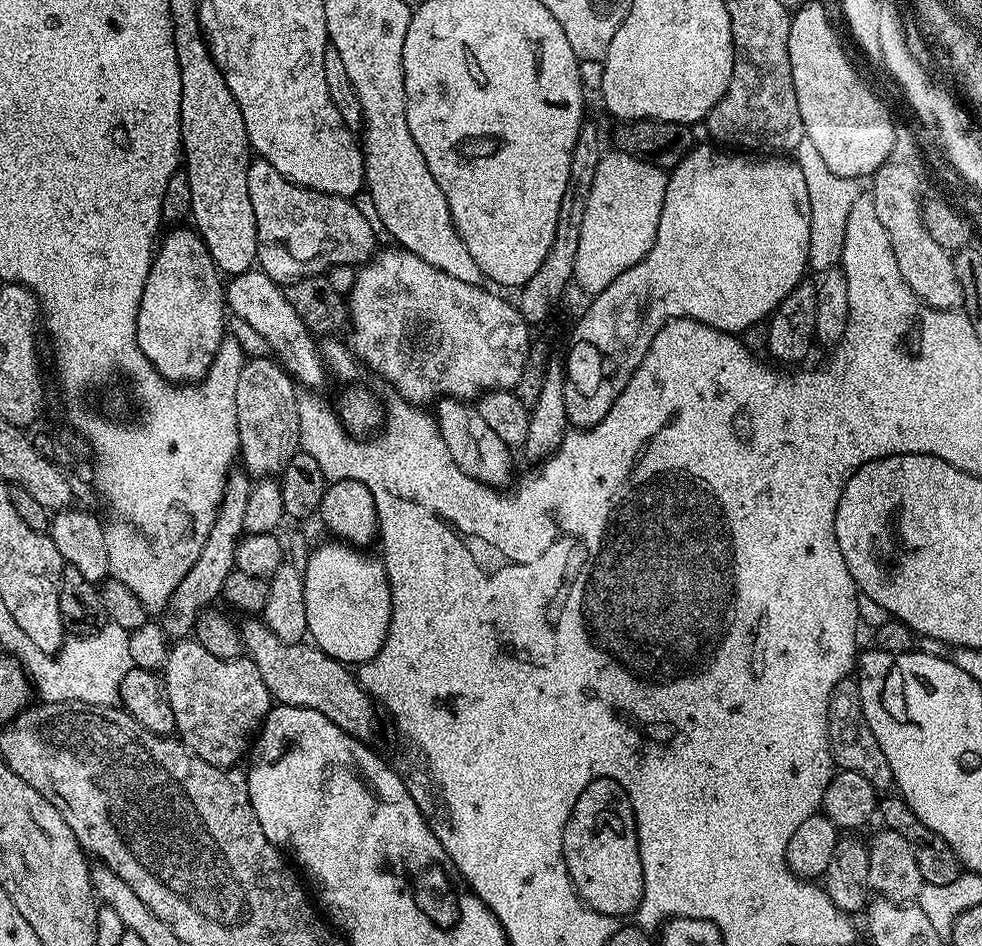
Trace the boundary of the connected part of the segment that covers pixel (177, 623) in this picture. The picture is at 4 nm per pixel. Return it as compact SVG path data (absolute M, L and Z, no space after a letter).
M234 470L229 473L223 501L202 553L199 554L194 566L183 576L182 582L175 588L168 604L162 609L162 616L164 616L162 627L169 637L176 640L189 637L196 627L201 611L207 609L211 605L209 603L223 593L226 578L236 568L236 550L245 533L246 505L252 493L252 485L251 477L245 471Z

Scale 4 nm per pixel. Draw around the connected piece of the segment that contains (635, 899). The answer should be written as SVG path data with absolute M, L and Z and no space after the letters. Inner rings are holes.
M590 780L574 802L574 810L564 827L564 861L572 885L581 901L597 914L616 918L631 917L644 897L644 875L640 857L640 839L636 833L636 815L624 787L617 780Z

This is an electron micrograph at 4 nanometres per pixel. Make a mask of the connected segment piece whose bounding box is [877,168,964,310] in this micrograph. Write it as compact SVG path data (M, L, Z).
M885 168L880 172L877 181L878 215L884 216L884 224L887 224L892 234L890 246L898 262L898 270L916 296L931 308L959 309L964 299L964 292L961 291L956 278L955 265L950 259L949 249L945 245L929 240L922 226L917 224L912 200L915 186L915 177L910 176L908 169Z

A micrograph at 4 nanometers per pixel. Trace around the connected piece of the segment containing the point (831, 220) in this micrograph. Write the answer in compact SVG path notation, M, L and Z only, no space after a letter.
M805 138L798 142L794 159L798 170L802 170L802 178L806 182L806 191L810 193L810 250L808 251L808 268L822 274L828 269L837 267L844 255L846 242L846 222L850 218L850 210L854 202L862 195L859 183L850 178L842 178L822 162L822 154L814 142Z

